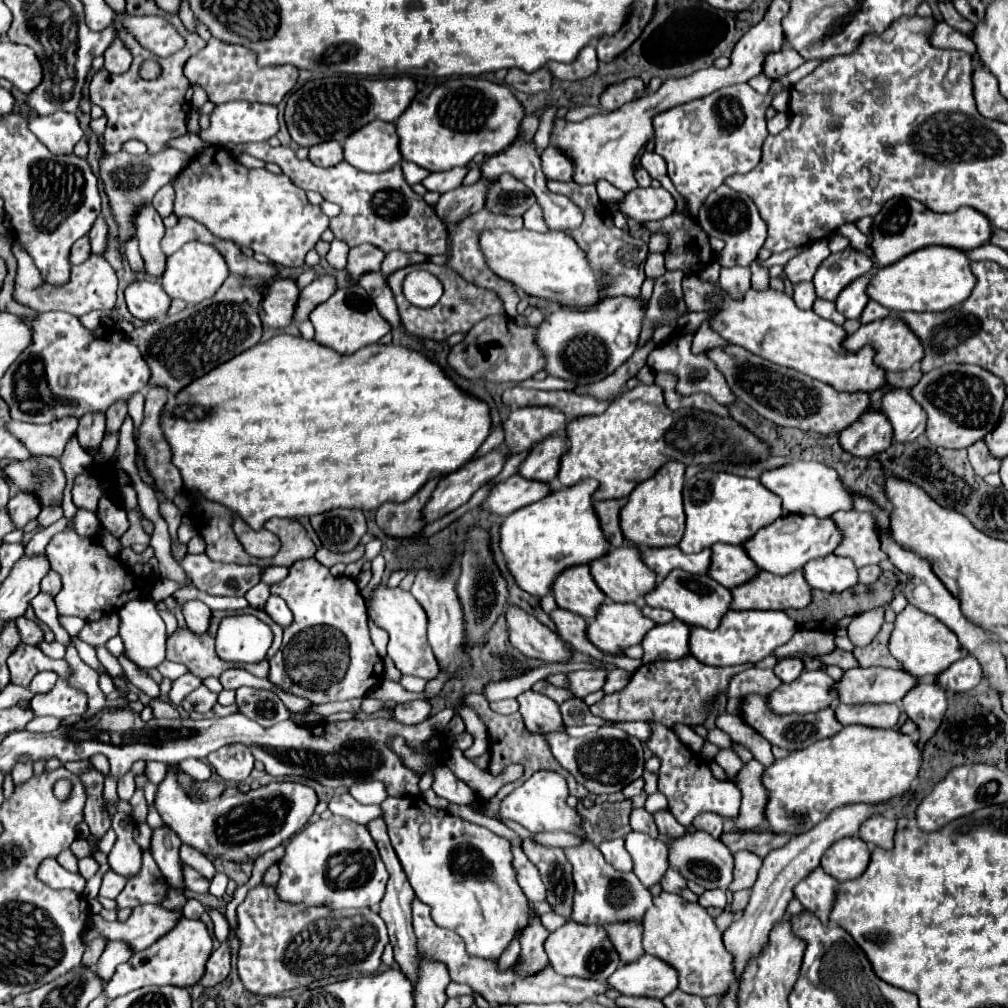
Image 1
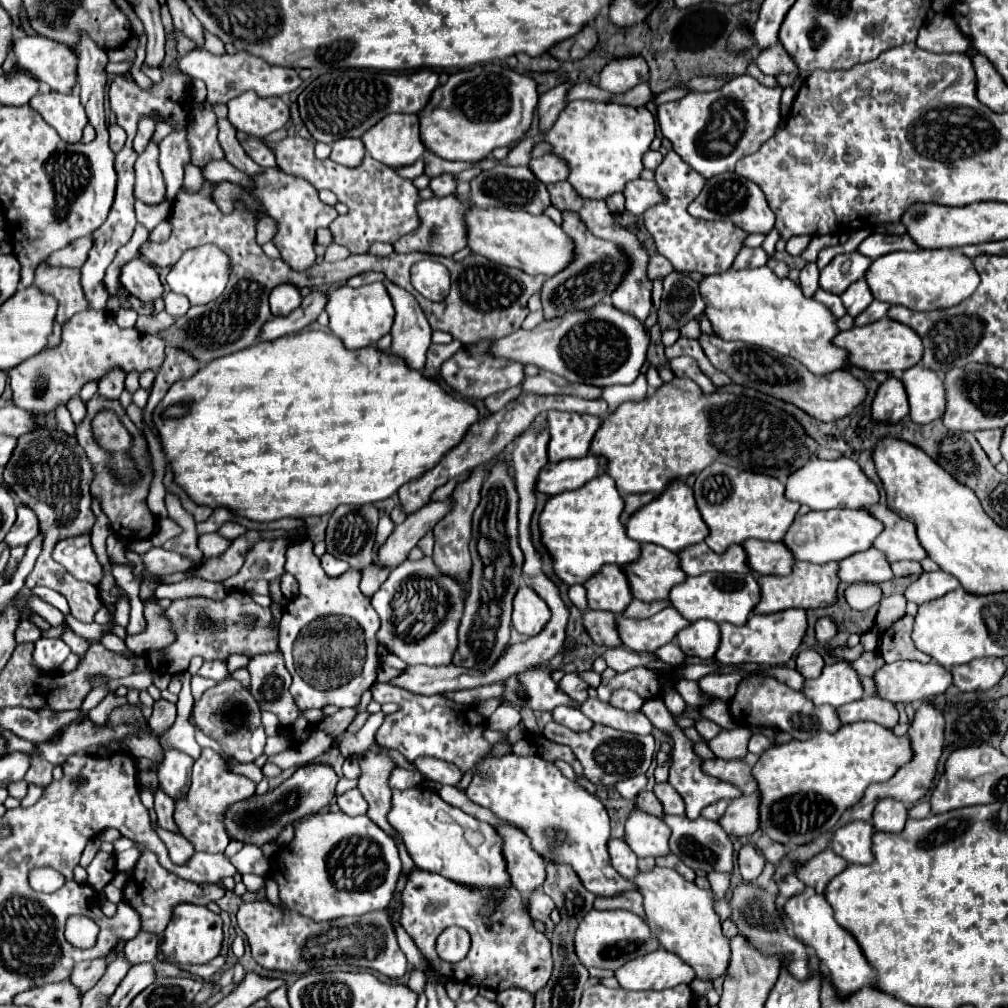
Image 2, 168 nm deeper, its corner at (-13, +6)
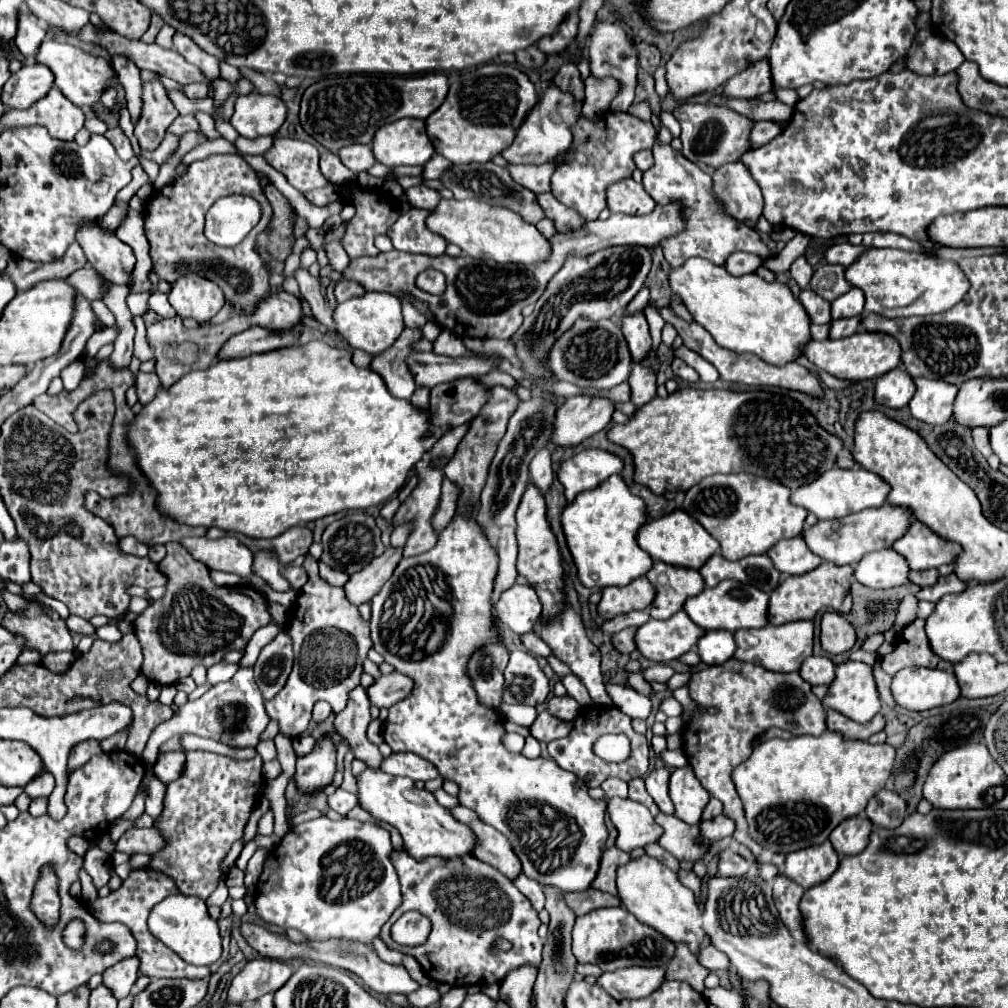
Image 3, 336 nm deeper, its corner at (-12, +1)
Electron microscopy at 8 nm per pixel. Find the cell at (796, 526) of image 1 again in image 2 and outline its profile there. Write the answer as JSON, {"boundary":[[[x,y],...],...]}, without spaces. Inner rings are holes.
{"boundary":[[[865,508],[859,510],[827,510],[827,512],[809,512],[805,516],[797,516],[787,538],[783,540],[795,554],[797,560],[805,562],[839,562],[851,554],[863,552],[873,546],[875,538],[883,532],[883,524],[873,518]]]}

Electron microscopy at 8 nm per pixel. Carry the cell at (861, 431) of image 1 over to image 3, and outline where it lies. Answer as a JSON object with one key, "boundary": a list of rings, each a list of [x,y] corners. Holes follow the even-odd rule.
{"boundary":[[[896,367],[884,373],[882,377],[878,377],[874,399],[878,405],[886,405],[890,409],[902,409],[910,403],[914,389],[916,387],[914,387],[912,377],[902,367]]]}

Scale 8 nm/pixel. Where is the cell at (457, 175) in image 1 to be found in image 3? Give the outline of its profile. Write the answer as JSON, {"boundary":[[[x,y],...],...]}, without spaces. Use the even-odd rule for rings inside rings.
{"boundary":[[[418,185],[418,187],[412,187],[406,191],[406,199],[412,207],[418,207],[418,209],[434,209],[442,195],[436,191],[436,189],[430,189],[426,185]]]}

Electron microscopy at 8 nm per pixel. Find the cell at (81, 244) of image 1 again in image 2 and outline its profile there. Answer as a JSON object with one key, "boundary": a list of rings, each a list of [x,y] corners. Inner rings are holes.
{"boundary":[[[91,236],[79,238],[71,244],[67,244],[63,250],[57,250],[51,254],[51,258],[45,260],[51,268],[81,268],[87,260],[87,250],[91,248]]]}

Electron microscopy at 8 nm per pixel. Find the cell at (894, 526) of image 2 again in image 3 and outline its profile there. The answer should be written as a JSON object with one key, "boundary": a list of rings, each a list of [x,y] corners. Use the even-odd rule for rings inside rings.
{"boundary":[[[912,521],[906,535],[902,535],[902,539],[898,539],[892,545],[892,549],[898,551],[908,561],[910,569],[924,571],[932,567],[936,569],[944,563],[952,563],[960,547],[956,543],[948,543],[942,537],[934,535],[920,521]]]}

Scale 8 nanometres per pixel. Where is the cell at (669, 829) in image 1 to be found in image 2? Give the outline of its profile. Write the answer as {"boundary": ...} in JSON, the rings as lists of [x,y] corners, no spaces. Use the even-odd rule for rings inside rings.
{"boundary":[[[669,782],[655,784],[653,792],[661,800],[665,814],[677,814],[677,816],[685,814],[685,802],[683,802],[683,798],[679,798],[679,794],[675,792],[675,788]]]}

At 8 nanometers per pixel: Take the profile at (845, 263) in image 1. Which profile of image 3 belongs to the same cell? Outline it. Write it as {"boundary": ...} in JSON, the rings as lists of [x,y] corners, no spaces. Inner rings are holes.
{"boundary":[[[822,263],[816,267],[814,277],[810,281],[810,289],[814,293],[818,293],[820,297],[824,297],[826,301],[834,301],[838,299],[842,293],[850,291],[850,283],[846,283],[846,275],[844,275],[844,267],[838,265],[828,265]]]}

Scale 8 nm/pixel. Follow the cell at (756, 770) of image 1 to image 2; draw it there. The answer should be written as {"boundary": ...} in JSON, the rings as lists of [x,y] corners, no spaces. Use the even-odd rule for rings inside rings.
{"boundary":[[[759,794],[743,796],[739,800],[731,800],[719,824],[729,836],[747,836],[759,830]]]}

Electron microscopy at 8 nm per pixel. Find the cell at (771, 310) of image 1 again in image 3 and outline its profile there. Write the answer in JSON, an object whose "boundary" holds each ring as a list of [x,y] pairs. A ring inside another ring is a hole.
{"boundary":[[[692,257],[682,267],[670,271],[670,287],[682,297],[694,321],[724,349],[754,353],[766,363],[784,365],[802,357],[806,343],[812,341],[806,309],[792,295],[790,287],[780,281],[768,283],[756,273],[734,277],[724,267]]]}

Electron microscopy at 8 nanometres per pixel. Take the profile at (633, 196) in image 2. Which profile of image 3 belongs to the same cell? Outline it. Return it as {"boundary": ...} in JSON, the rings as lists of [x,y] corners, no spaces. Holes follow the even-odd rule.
{"boundary":[[[624,179],[608,187],[608,209],[610,213],[624,213],[624,215],[648,215],[654,211],[656,201],[646,193],[642,183],[634,179]]]}

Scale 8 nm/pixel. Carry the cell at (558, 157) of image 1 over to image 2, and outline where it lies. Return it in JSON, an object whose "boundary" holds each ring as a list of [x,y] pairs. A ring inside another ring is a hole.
{"boundary":[[[545,154],[541,158],[535,158],[529,162],[529,170],[535,174],[535,178],[539,178],[543,184],[553,184],[553,182],[561,182],[567,178],[567,166],[563,166],[563,162],[559,162],[559,158],[555,158],[553,154]]]}

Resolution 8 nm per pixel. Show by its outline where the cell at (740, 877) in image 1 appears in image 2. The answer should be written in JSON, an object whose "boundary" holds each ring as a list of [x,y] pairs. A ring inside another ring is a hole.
{"boundary":[[[747,844],[737,852],[737,866],[739,866],[739,872],[741,872],[743,880],[753,882],[765,866],[765,858],[759,856],[751,844]]]}

